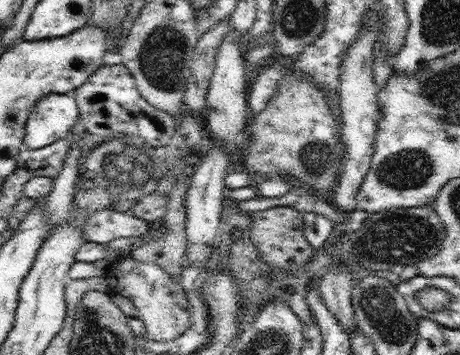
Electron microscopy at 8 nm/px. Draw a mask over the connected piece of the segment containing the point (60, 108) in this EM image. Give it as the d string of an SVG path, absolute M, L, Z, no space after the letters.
M66 93L40 97L26 121L24 147L36 150L64 138L79 124L79 116L75 99Z

